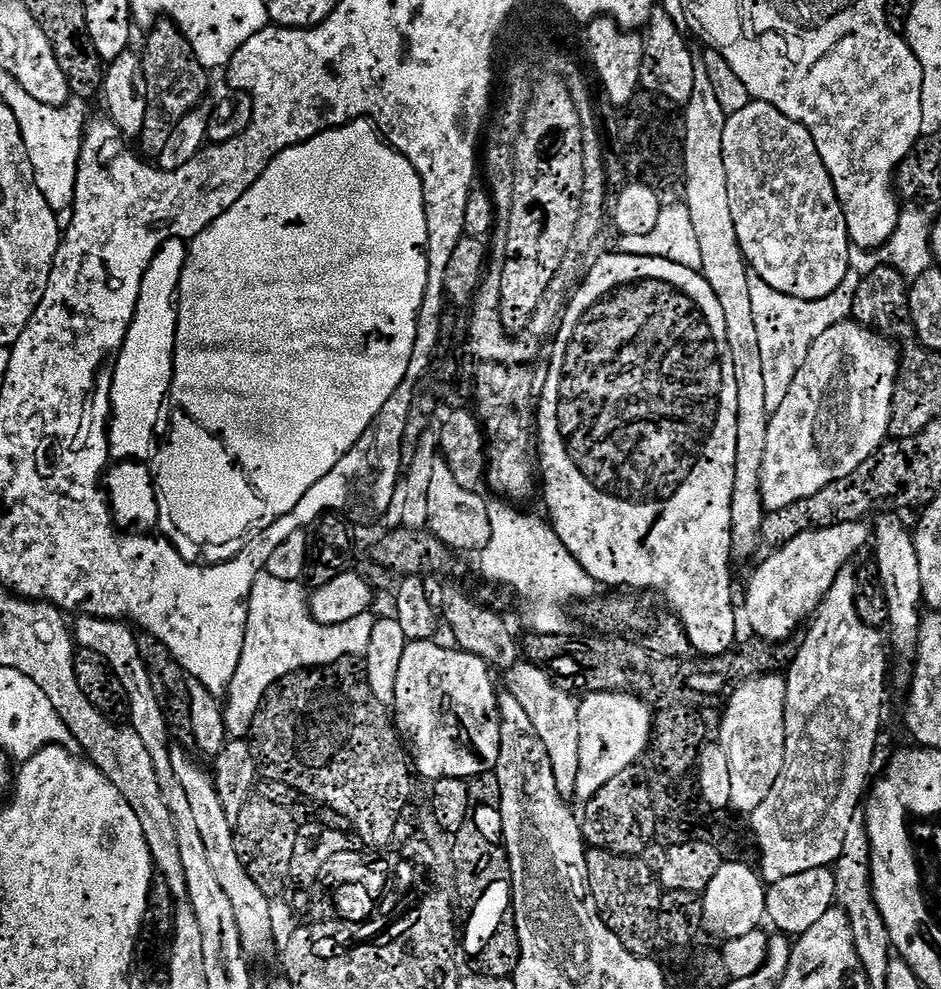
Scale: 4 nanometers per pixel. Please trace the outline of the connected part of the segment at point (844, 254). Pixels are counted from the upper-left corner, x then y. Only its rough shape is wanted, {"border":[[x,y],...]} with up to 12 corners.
{"border":[[752,100],[724,121],[730,214],[773,292],[850,267],[808,127]]}

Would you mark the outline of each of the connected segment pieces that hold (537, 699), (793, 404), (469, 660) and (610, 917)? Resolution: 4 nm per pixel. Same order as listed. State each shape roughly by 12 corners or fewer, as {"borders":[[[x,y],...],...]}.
{"borders":[[[517,662],[511,693],[554,766],[560,795],[578,782],[577,701],[539,664]],[[857,322],[810,348],[768,421],[782,510],[889,439],[898,351]],[[435,639],[398,667],[428,782],[496,771],[493,669]],[[589,847],[596,911],[635,956],[661,935],[657,873]]]}

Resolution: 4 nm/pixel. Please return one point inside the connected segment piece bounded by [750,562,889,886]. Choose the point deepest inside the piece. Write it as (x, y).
(835, 683)

